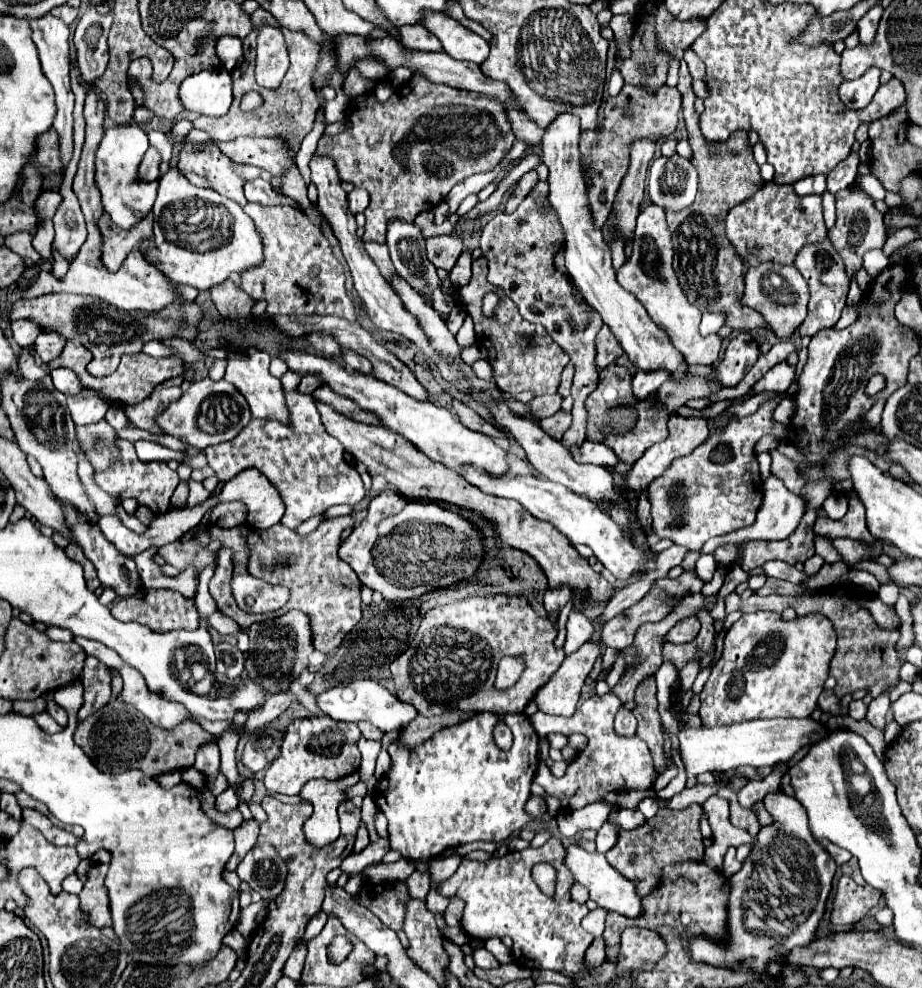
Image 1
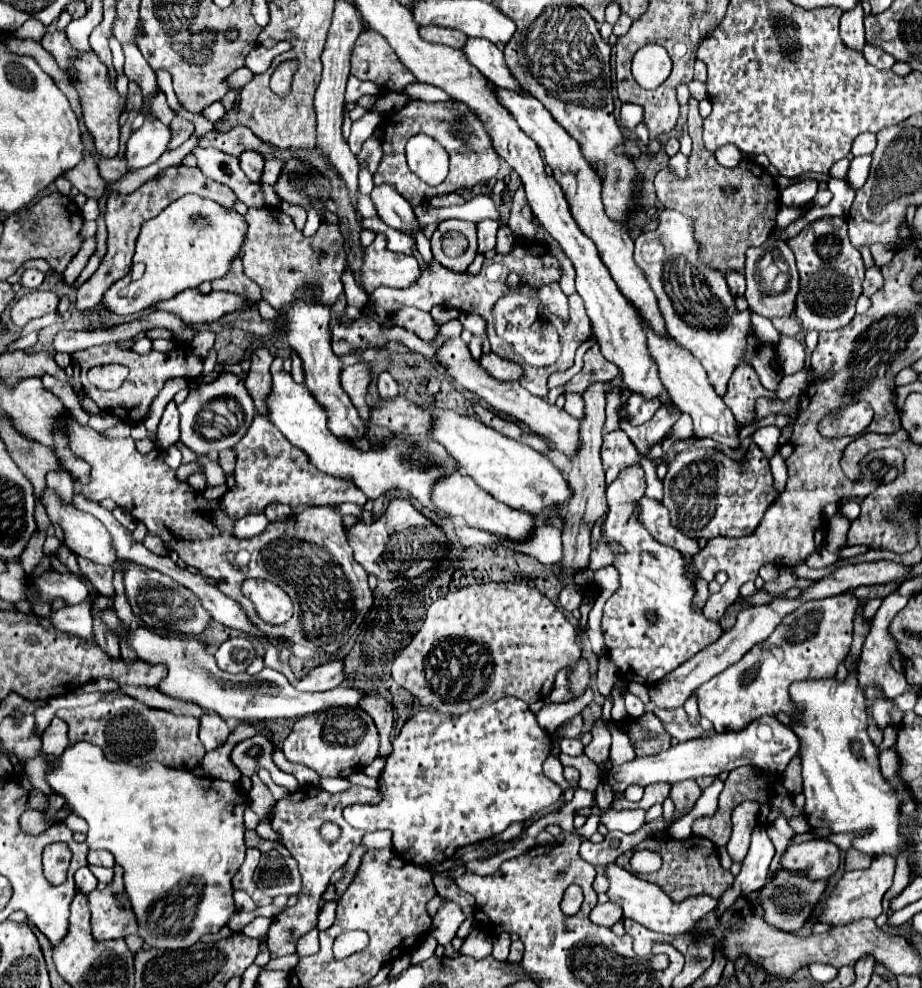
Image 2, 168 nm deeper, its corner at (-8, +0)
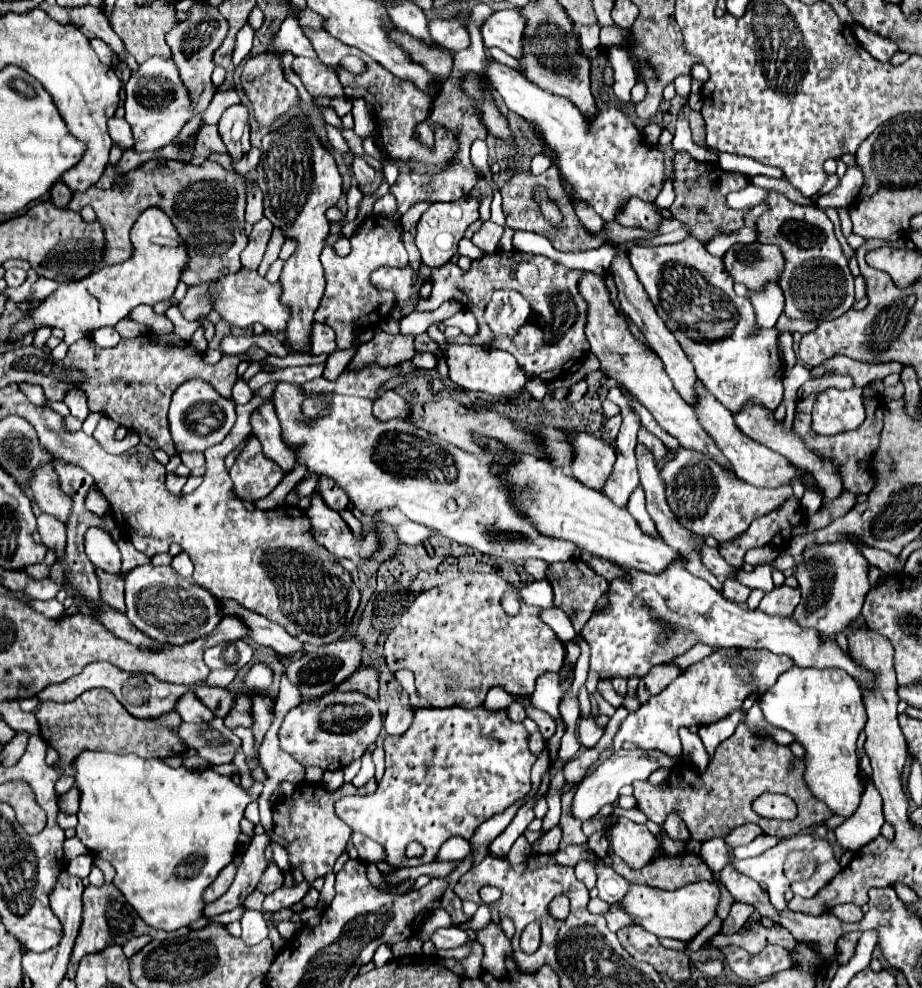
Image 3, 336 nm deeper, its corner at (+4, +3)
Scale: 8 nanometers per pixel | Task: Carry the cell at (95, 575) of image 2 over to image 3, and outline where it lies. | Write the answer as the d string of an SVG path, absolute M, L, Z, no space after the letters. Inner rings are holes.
M97 568L97 576L99 576L99 582L101 582L101 598L103 602L111 604L115 610L123 612L125 610L125 598L123 598L123 580L119 580L117 576L113 574L107 574L103 570Z

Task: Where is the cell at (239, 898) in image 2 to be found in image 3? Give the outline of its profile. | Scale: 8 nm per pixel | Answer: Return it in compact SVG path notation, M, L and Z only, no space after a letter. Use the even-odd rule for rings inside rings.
M243 908L241 926L243 926L241 940L243 940L245 944L249 944L249 946L255 946L255 944L259 944L261 940L267 938L267 924L265 924L261 912L257 912L257 910Z

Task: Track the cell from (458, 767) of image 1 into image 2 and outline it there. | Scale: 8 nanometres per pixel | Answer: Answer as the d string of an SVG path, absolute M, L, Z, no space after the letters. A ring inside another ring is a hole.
M515 697L499 699L493 705L485 705L481 709L467 711L463 715L443 715L443 713L437 713L437 711L419 711L403 725L401 733L393 739L393 753L389 755L387 765L385 765L385 769L379 777L379 791L383 795L381 803L375 805L375 807L349 805L349 807L343 809L343 817L349 825L353 825L357 829L363 829L363 831L389 829L393 833L393 849L405 863L415 863L415 865L421 865L421 867L433 867L433 865L439 865L439 863L455 857L457 851L467 847L467 845L473 845L473 843L489 839L497 833L503 833L511 823L525 823L531 817L535 817L537 813L551 809L561 799L561 793L563 793L561 787L557 783L553 783L549 777L545 777L545 773L543 773L543 761L549 757L551 749L553 749L551 735L545 729L539 727L537 717L535 717L535 713L531 713L529 705L523 703L521 699L515 699Z

